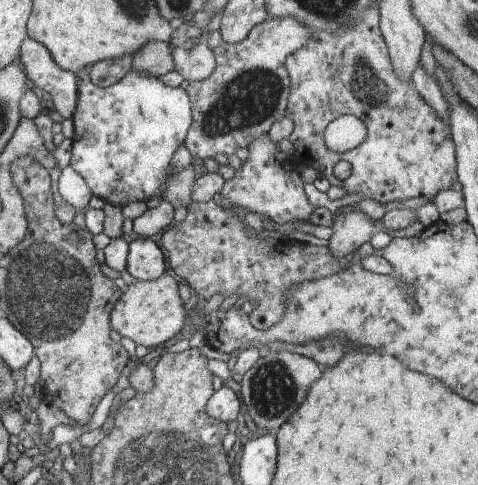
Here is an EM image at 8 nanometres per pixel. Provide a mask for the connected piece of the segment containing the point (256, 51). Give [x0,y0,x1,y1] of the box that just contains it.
[185,18,313,160]

